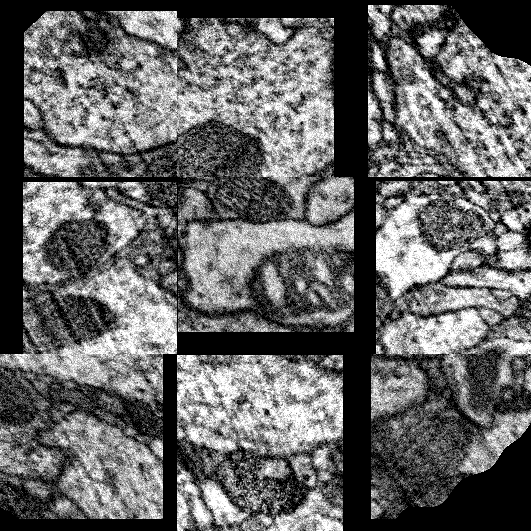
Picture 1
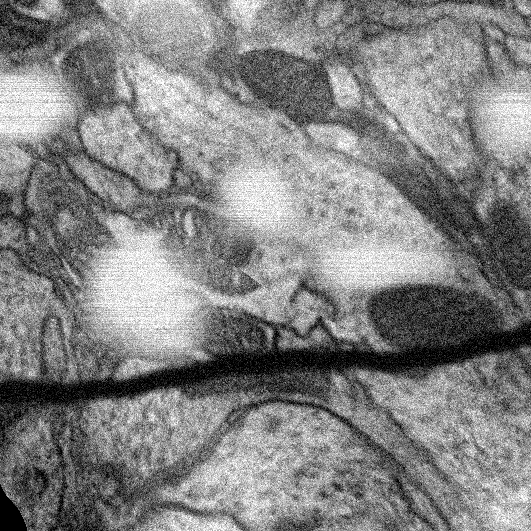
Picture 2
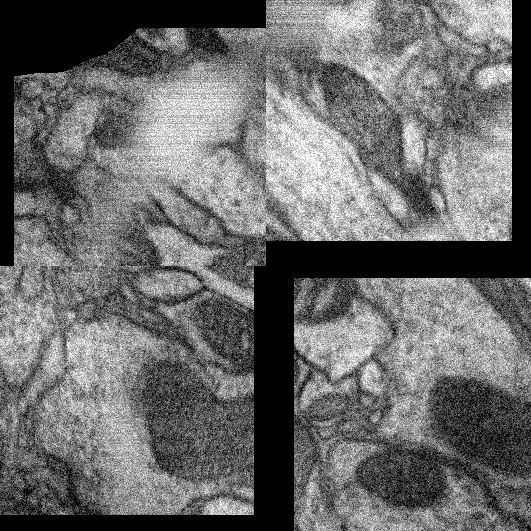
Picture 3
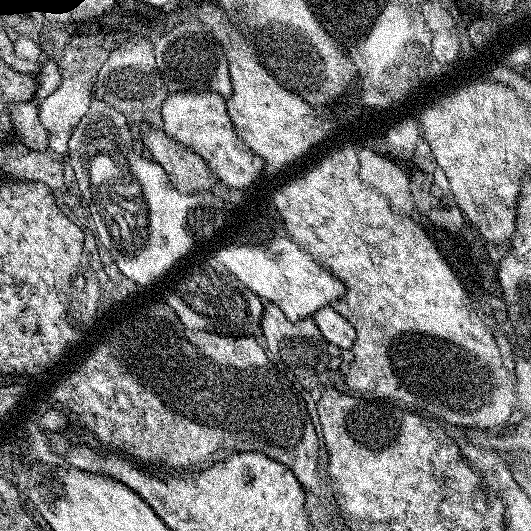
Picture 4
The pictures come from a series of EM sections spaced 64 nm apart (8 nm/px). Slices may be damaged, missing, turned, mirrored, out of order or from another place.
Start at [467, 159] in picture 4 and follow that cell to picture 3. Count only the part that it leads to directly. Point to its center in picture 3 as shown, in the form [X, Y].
[490, 191]

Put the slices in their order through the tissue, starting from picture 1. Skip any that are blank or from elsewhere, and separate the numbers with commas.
1, 3, 2, 4

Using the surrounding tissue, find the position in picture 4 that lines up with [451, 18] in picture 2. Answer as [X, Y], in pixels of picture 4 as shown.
[513, 92]

